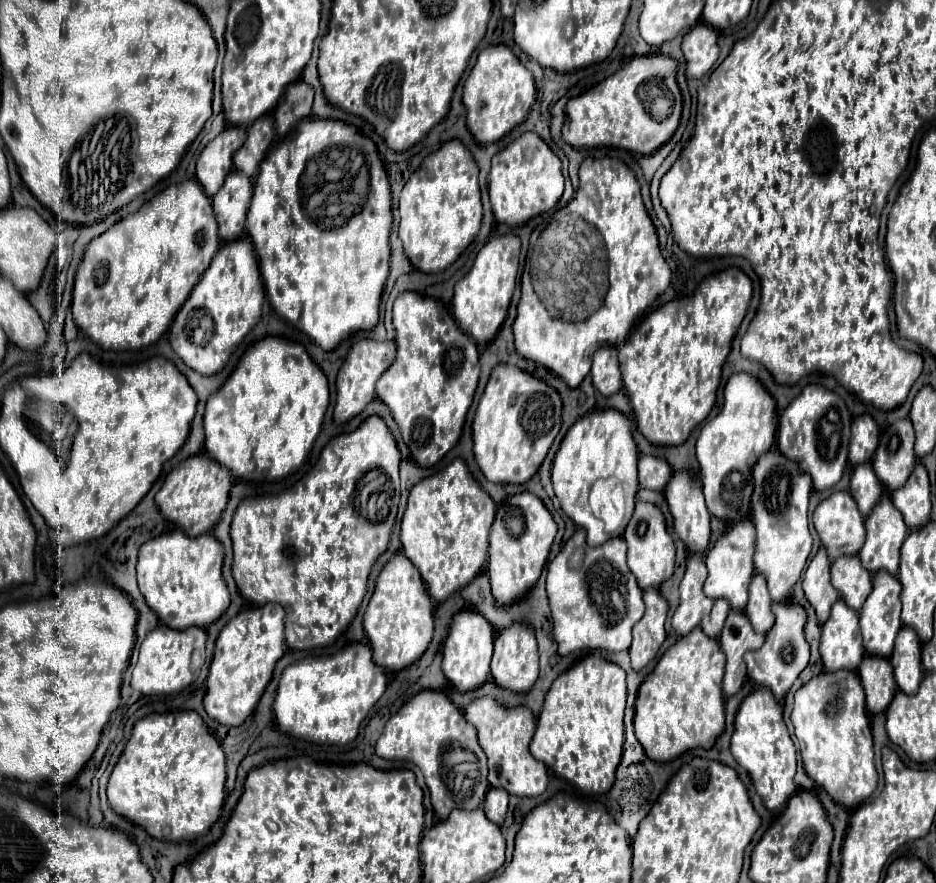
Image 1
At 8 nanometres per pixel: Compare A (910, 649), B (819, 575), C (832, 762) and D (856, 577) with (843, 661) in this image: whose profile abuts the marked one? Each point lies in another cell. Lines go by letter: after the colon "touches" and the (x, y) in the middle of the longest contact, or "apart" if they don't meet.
A: apart
B: touches (830, 610)
C: touches (840, 669)
D: touches (848, 605)

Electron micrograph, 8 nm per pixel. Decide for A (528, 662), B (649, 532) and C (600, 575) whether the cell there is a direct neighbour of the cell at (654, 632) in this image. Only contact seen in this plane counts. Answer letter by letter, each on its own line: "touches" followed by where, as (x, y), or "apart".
A: apart
B: touches (650, 586)
C: touches (639, 620)

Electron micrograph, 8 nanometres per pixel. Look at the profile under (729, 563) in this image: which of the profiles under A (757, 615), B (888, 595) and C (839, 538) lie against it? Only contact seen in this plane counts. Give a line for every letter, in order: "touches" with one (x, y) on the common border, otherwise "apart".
A: touches (747, 591)
B: apart
C: apart

